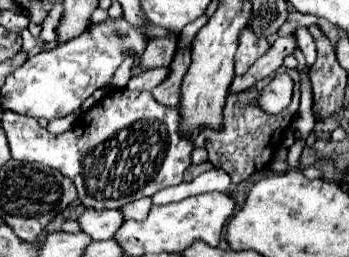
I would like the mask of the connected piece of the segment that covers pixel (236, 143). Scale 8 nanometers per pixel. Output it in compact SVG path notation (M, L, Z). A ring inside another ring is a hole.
M287 70L295 82L295 90L293 90L293 100L291 104L279 112L277 116L265 116L265 112L261 112L259 108L253 108L253 104L249 104L249 100L253 96L257 96L257 92L267 84L267 80L263 82L257 82L253 88L249 88L247 92L241 92L241 94L229 94L227 96L227 104L223 108L223 130L219 132L211 132L211 130L203 130L197 134L197 138L193 140L195 146L201 146L209 152L209 162L227 172L231 176L231 182L233 184L239 184L243 182L245 178L249 178L253 172L259 172L265 168L265 164L271 162L279 142L283 140L287 128L291 126L295 114L297 114L297 108L299 108L299 84L301 84L301 76L297 70ZM269 130L285 130L281 134L269 134Z

